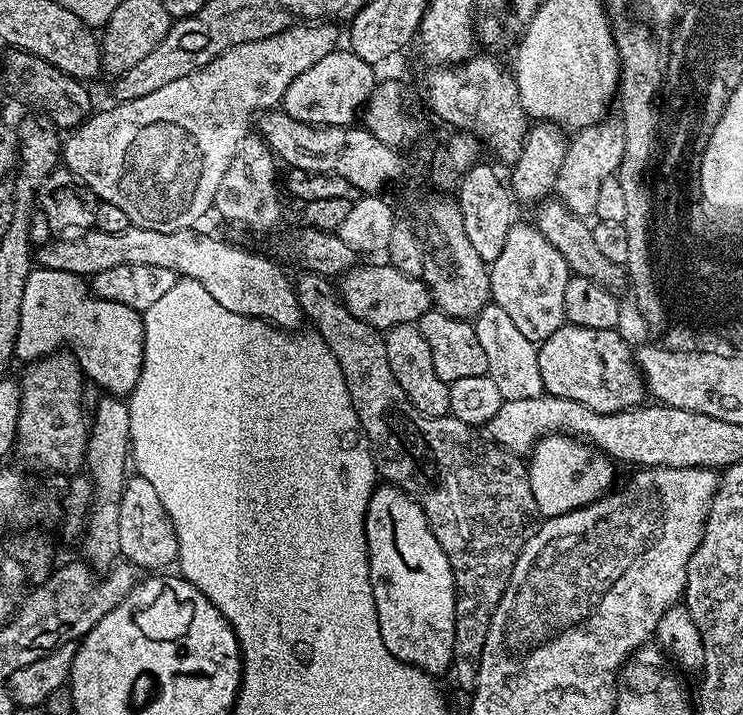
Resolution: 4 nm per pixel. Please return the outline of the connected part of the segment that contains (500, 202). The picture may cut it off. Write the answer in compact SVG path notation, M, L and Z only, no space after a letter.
M477 162L459 177L460 196L458 203L462 214L462 226L466 226L466 238L470 238L470 246L482 258L485 264L491 266L502 252L506 242L506 234L514 222L512 204L514 197L509 185L485 162Z

